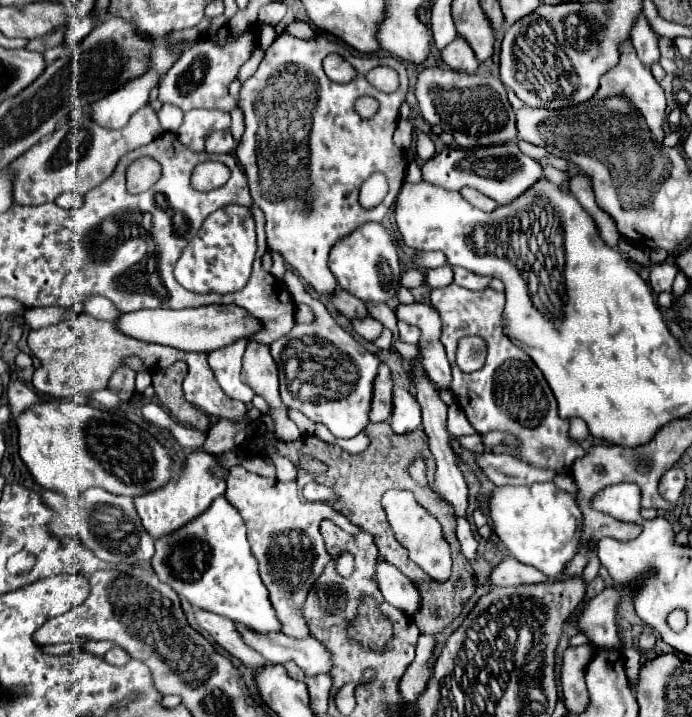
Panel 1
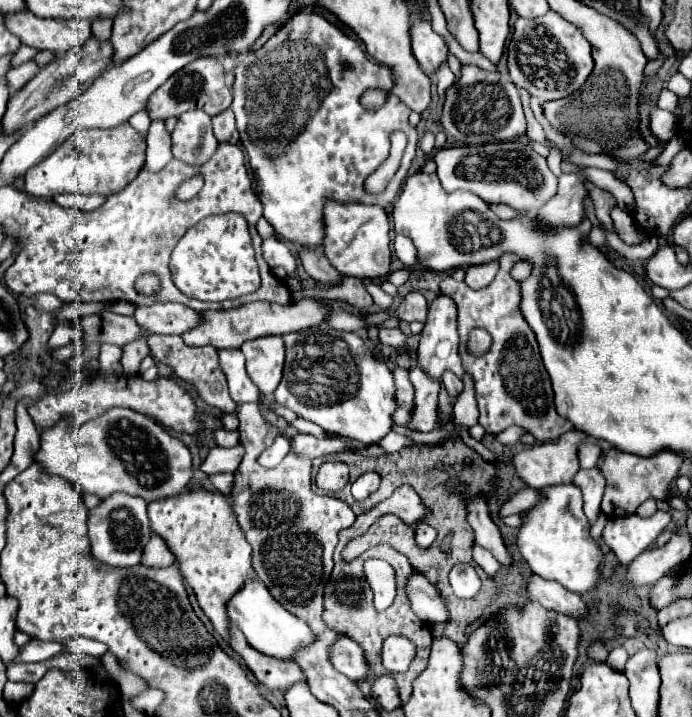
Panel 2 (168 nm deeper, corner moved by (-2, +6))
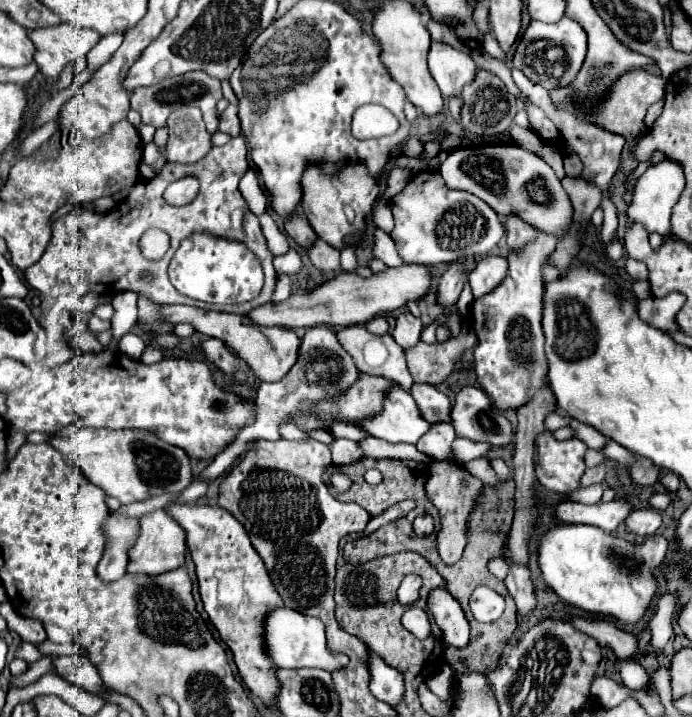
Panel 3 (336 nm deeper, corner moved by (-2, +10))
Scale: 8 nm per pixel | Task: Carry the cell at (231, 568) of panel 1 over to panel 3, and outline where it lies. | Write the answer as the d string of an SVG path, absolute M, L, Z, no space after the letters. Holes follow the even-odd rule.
M276 608L266 618L266 648L278 668L322 668L336 672L346 668L348 656L332 652L324 636L324 624L318 618L304 616L290 608Z

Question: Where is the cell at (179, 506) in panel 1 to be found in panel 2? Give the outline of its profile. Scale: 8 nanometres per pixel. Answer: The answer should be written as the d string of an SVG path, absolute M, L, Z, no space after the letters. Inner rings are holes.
M196 488L196 490L182 492L178 496L170 496L170 498L160 498L160 500L154 500L154 502L148 502L148 518L150 518L152 532L158 534L160 538L164 538L166 546L176 556L176 562L180 566L180 572L182 572L184 580L188 582L188 586L192 586L192 590L194 590L194 594L198 598L198 604L204 610L204 614L210 618L214 630L224 640L228 640L228 624L230 624L230 620L226 616L224 602L228 598L232 598L232 594L244 584L246 576L252 576L250 544L246 542L244 534L238 528L236 514L234 514L232 506L218 492L212 492L208 488Z

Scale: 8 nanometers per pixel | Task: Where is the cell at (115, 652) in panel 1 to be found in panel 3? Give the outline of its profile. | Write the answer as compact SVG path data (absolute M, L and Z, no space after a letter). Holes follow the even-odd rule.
M46 624L44 628L46 628L48 638L50 638L52 642L58 642L58 644L70 642L70 634L68 634L64 628L60 628L60 626L56 626L56 624Z

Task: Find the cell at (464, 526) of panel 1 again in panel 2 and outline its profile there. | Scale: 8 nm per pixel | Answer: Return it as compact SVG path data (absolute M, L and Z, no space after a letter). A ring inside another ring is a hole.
M474 544L472 554L474 554L474 562L476 562L488 576L494 576L494 574L496 574L496 570L498 570L500 564L496 562L496 558L494 558L490 552L486 552L486 550L482 550L478 544Z

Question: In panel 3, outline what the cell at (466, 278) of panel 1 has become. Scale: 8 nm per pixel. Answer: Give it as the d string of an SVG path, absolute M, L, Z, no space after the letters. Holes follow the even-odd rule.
M486 256L478 262L478 266L470 272L470 286L474 298L486 296L494 290L508 274L508 260L500 256Z

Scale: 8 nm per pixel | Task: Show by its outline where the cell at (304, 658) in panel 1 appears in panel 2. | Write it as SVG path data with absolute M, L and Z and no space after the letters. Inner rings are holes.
M340 636L336 638L336 642L330 646L330 660L332 666L346 674L350 680L362 680L366 676L366 660L364 660L364 652L362 648L352 642L348 636Z

